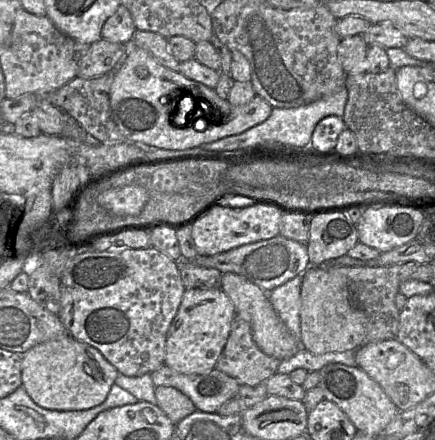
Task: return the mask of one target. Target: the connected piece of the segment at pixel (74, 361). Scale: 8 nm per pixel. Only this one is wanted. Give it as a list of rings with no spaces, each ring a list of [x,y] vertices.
[[[70,334],[40,343],[22,355],[22,386],[31,399],[45,409],[87,410],[105,401],[119,372],[95,347],[76,340]]]

